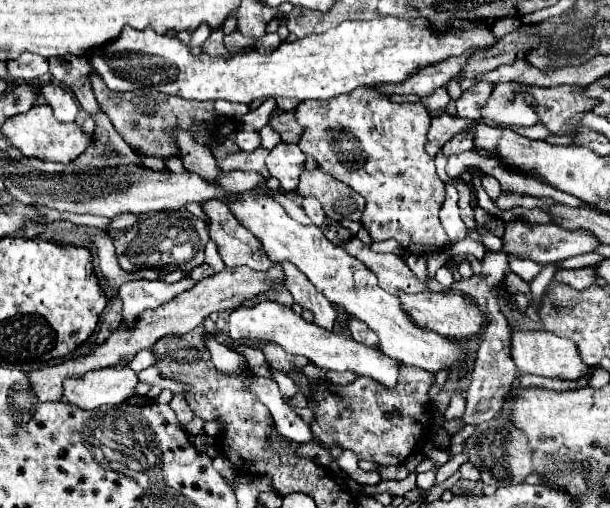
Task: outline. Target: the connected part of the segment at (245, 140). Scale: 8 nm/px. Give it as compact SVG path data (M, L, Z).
M244 130L236 132L234 136L230 136L230 140L236 142L242 150L256 150L260 146L260 142L262 142L260 132L244 132Z

